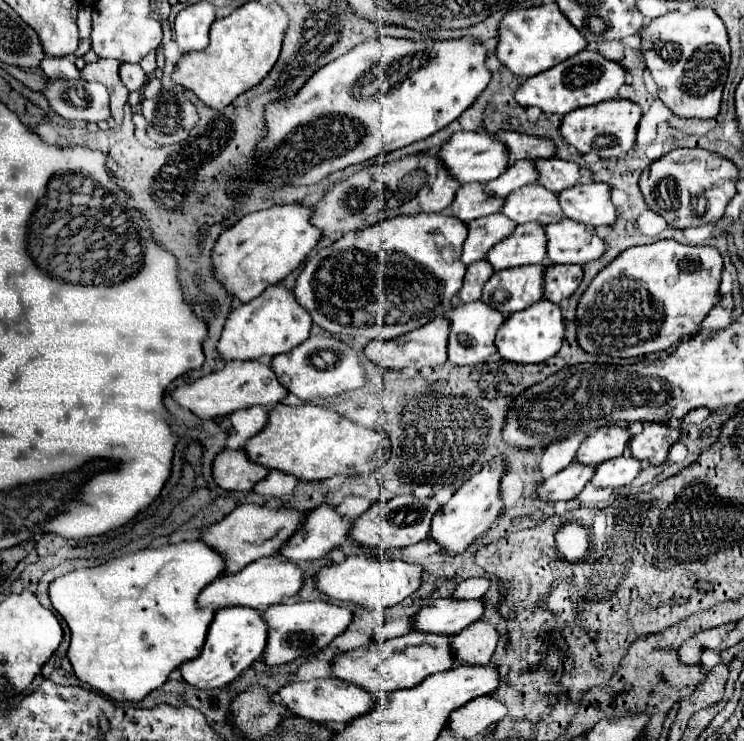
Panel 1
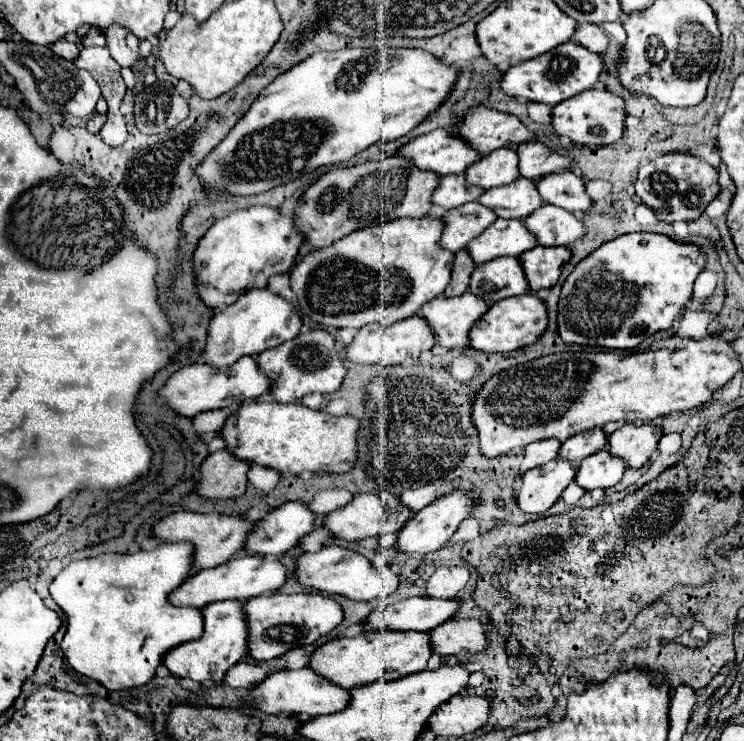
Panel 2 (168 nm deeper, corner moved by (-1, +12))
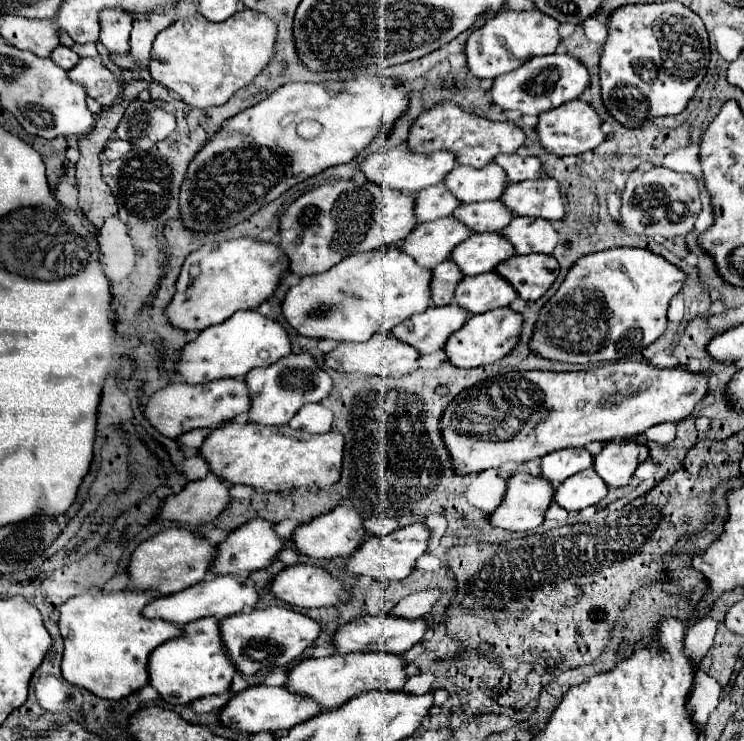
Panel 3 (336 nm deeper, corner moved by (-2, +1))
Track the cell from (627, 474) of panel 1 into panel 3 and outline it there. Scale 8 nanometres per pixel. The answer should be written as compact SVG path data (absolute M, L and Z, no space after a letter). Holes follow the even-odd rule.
M592 467L588 471L580 471L580 475L572 475L564 483L556 485L552 501L566 511L580 511L588 505L600 503L608 493L608 487L602 479L598 479Z

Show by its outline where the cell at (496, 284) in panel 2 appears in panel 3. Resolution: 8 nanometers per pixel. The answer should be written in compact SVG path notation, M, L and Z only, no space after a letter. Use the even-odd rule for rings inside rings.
M494 271L476 277L464 277L454 291L456 303L472 315L508 307L516 297L518 295L514 287Z

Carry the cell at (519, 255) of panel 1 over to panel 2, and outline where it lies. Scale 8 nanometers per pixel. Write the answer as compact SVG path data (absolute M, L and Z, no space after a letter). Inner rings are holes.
M499 218L481 236L471 240L471 246L467 246L467 250L475 264L483 264L501 256L521 256L535 246L537 240L527 230L525 222Z

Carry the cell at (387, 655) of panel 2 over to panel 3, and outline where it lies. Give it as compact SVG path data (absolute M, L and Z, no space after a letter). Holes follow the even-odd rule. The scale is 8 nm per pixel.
M348 653L348 655L330 655L322 659L304 659L296 663L288 673L286 689L296 695L310 697L324 711L330 711L364 691L400 691L404 683L406 683L406 671L400 655Z

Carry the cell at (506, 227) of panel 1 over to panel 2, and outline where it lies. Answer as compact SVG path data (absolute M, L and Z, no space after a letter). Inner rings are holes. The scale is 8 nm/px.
M467 202L451 212L443 214L447 228L443 232L443 248L457 252L463 250L473 238L477 238L485 228L489 228L497 216L491 208L479 202Z

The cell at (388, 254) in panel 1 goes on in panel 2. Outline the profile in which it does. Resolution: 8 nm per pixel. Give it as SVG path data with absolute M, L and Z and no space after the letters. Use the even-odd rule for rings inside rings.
M397 218L383 224L359 228L327 248L309 252L291 270L291 290L299 298L301 312L319 324L333 328L363 328L365 324L373 322L393 326L395 322L417 314L425 302L443 294L451 282L451 264L455 254L447 252L439 244L443 230L445 222L441 218Z

